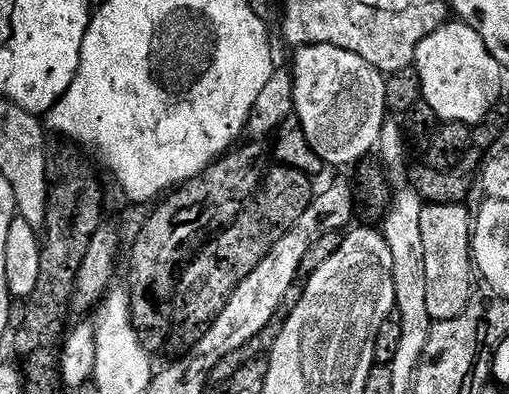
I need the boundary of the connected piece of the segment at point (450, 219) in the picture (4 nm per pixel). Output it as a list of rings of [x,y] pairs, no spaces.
[[[427,203],[421,211],[421,238],[425,249],[425,272],[428,283],[426,302],[432,322],[448,321],[461,315],[473,299],[473,292],[471,293],[473,217],[463,208],[462,204]]]

